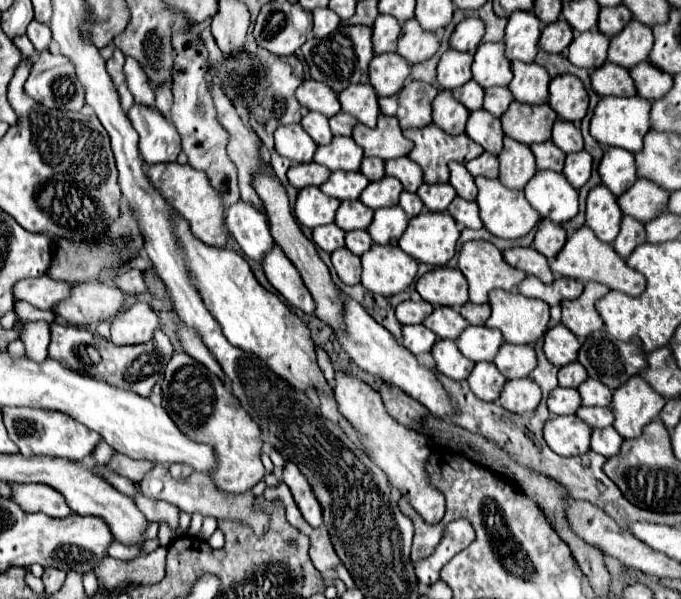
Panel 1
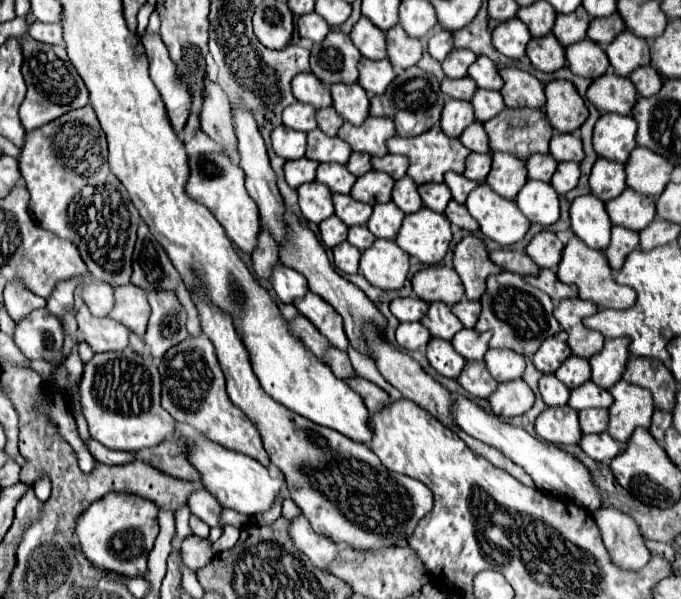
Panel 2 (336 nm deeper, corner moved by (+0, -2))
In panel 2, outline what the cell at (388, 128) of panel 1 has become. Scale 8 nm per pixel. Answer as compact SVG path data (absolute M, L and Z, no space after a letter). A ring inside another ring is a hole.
M368 117L360 127L354 127L352 123L344 123L338 131L338 137L344 139L352 151L364 151L370 155L384 157L388 153L386 141L396 135L396 127L392 119L378 119Z

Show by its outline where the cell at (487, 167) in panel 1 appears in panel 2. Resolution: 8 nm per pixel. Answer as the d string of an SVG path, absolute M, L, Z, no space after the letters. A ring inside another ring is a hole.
M470 153L466 159L466 171L464 177L472 181L484 181L490 171L490 155L480 155L480 153Z

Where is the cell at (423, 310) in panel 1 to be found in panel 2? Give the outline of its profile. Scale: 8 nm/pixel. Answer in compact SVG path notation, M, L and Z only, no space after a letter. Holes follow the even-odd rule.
M406 297L406 299L394 299L390 305L390 311L398 321L420 321L424 313L428 313L428 303L418 297Z

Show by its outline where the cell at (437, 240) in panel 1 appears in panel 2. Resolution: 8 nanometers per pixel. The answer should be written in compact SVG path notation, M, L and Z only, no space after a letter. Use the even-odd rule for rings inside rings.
M428 207L406 215L396 237L396 243L406 253L418 257L426 265L438 265L444 259L450 241L450 221L442 213L432 213Z

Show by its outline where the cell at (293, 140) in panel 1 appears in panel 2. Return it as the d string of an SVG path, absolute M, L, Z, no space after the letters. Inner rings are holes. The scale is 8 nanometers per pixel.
M280 125L272 131L272 147L274 147L274 153L278 157L284 157L286 161L302 159L306 153L306 133L292 131Z

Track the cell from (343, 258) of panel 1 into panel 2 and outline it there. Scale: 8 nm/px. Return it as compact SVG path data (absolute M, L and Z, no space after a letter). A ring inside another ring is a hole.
M348 241L336 245L332 249L334 253L334 265L342 271L342 273L358 273L358 261L360 261L360 251L356 247L352 247Z

